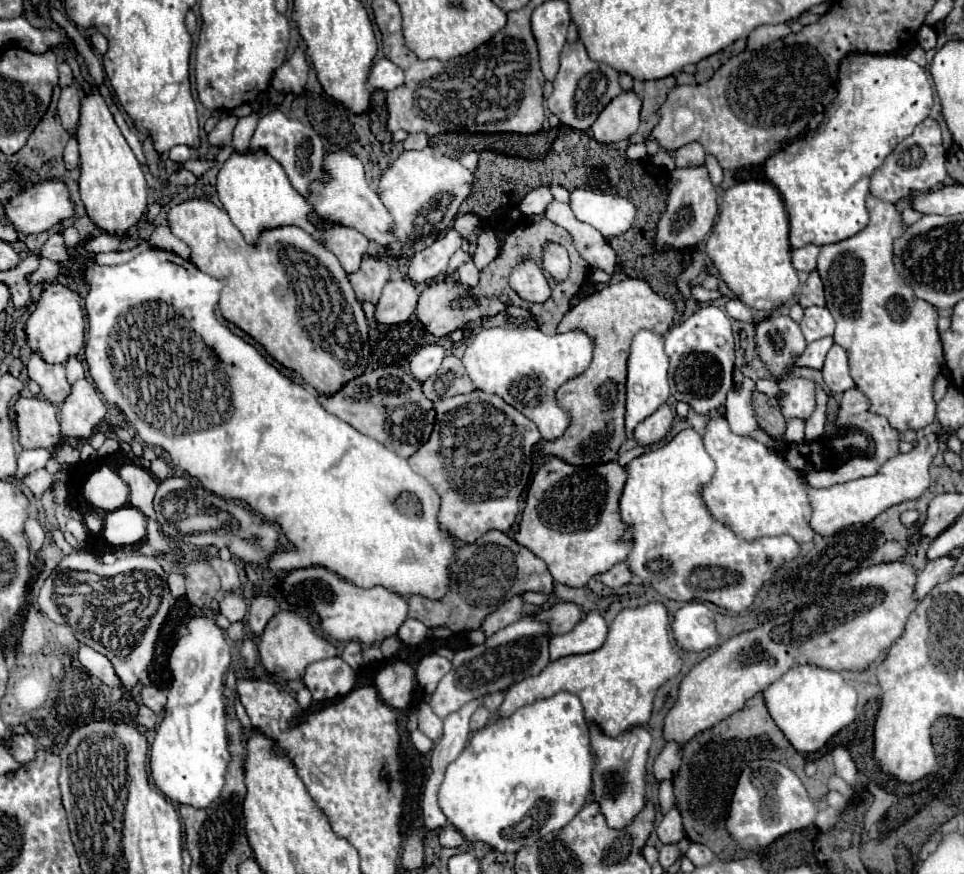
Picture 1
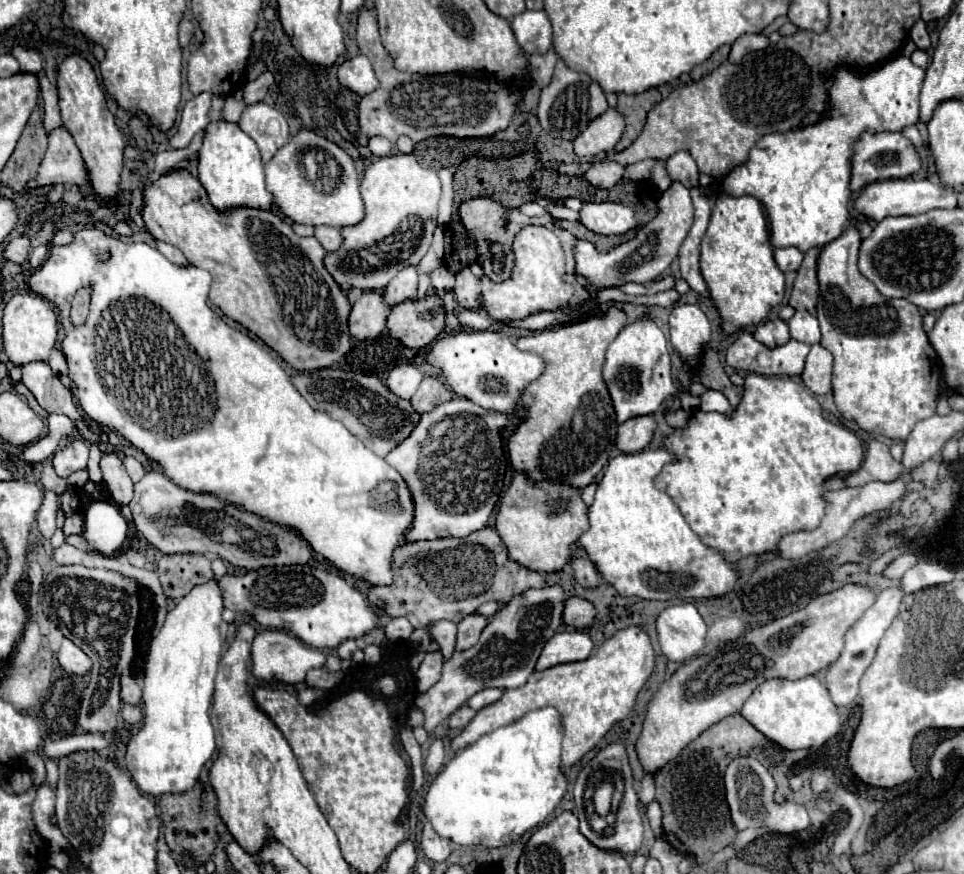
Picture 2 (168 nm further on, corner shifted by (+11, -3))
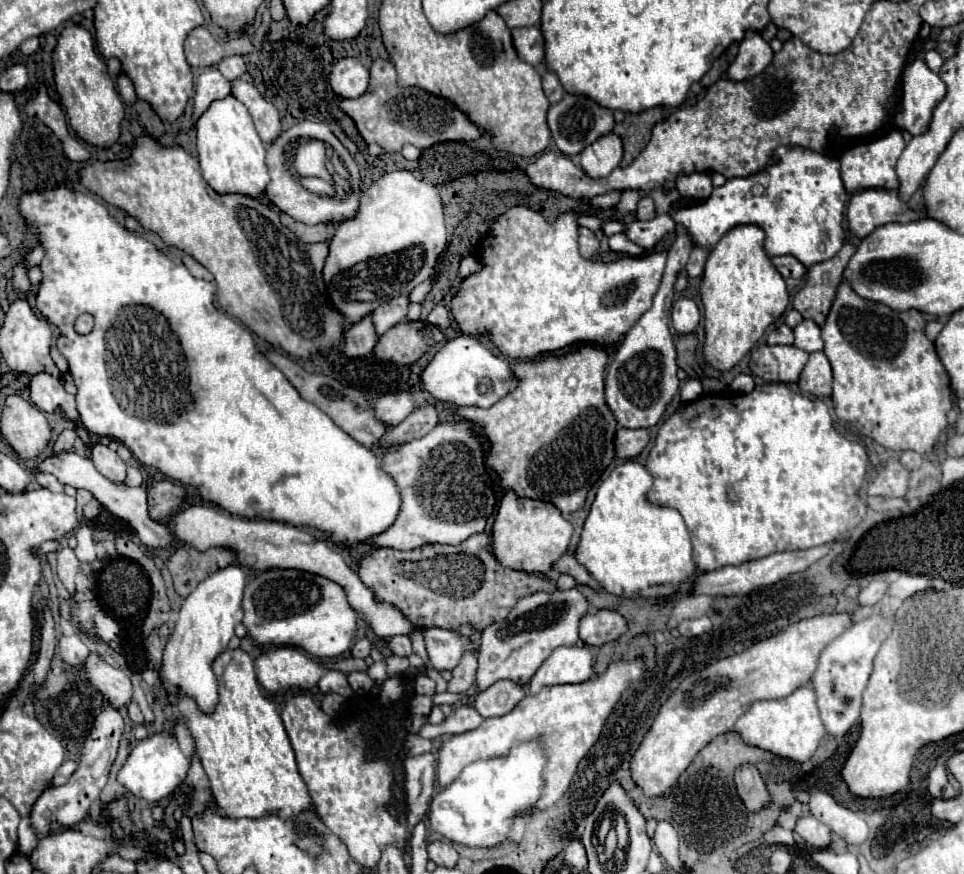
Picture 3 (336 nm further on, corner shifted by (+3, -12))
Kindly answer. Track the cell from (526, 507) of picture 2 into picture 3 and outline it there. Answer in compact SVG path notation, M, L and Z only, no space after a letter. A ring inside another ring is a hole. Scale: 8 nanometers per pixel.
M505 491L491 529L491 549L495 559L509 569L543 573L549 579L557 579L559 573L553 569L553 561L567 551L571 535L573 525L555 505L535 499L521 499L513 491Z

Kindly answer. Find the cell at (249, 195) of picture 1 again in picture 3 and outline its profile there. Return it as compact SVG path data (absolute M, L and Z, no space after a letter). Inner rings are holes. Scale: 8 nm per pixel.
M233 95L211 101L197 119L195 129L203 179L215 191L243 191L245 195L259 197L269 183L269 173L265 167L265 145L255 131L247 107Z

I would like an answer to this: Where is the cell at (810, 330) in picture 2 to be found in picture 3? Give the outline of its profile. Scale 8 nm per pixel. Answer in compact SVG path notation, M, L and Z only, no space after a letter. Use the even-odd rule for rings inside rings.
M803 319L795 329L795 347L813 353L813 351L823 351L823 339L821 339L821 329L811 321L811 319Z

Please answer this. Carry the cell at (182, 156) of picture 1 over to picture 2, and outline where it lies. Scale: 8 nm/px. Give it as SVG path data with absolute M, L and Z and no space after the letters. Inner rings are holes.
M199 94L195 98L191 98L185 108L183 108L183 116L181 116L181 124L177 128L177 134L169 140L169 146L179 150L179 148L187 148L191 144L191 138L203 130L209 124L209 110L211 110L211 94Z

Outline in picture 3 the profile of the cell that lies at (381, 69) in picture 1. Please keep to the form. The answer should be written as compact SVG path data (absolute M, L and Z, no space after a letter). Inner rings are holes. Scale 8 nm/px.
M349 57L339 59L329 73L329 85L341 97L355 99L363 95L367 83L369 83L369 69L365 69L359 63L359 59L349 59Z

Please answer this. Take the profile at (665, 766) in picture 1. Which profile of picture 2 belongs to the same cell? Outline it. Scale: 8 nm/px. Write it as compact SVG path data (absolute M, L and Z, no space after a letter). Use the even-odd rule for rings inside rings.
M647 772L641 780L641 786L639 786L639 800L643 804L649 804L653 798L655 798L655 774Z

